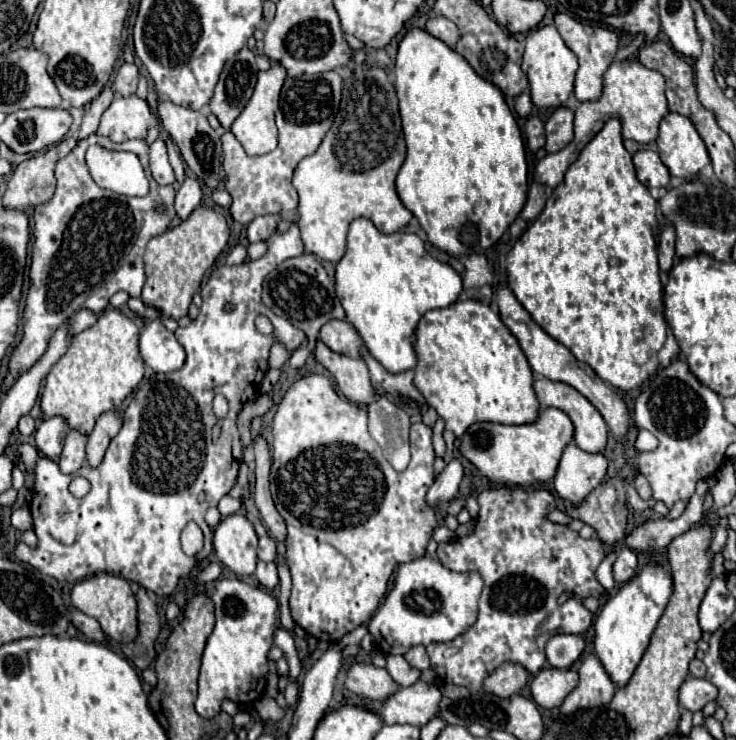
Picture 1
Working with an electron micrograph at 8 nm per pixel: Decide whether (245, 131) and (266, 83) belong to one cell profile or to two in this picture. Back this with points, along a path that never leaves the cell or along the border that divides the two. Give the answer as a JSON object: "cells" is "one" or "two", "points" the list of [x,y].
{"cells":"one","points":[[253,107]]}

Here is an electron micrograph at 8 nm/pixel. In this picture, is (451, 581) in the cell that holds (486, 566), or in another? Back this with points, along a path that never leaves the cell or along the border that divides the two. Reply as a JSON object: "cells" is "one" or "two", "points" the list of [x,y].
{"cells":"two","points":[[460,635],[464,634],[477,621],[478,601],[484,584],[479,573],[468,573],[466,570],[449,570],[436,558]]}

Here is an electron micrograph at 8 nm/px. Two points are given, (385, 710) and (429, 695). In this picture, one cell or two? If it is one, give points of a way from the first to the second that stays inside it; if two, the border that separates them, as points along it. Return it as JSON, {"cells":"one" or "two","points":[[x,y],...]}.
{"cells":"one","points":[[410,708]]}

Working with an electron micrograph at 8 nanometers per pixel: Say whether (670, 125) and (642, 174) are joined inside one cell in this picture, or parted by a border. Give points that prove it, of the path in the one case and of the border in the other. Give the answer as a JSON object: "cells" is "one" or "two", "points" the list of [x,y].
{"cells":"two","points":[[654,147],[657,149],[663,164],[669,169],[672,177]]}

